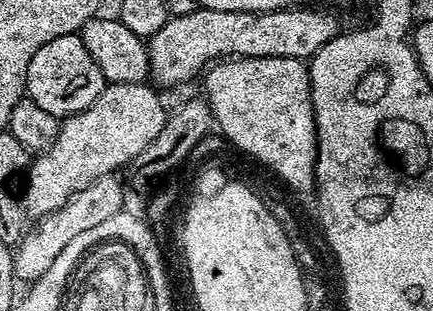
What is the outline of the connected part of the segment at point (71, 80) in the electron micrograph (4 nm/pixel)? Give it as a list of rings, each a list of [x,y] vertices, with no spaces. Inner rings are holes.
[[[79,33],[53,37],[49,45],[41,45],[37,53],[33,53],[33,61],[29,61],[27,70],[26,98],[31,99],[45,113],[53,113],[57,117],[76,115],[97,101],[103,92],[105,80],[102,69],[90,55]]]

